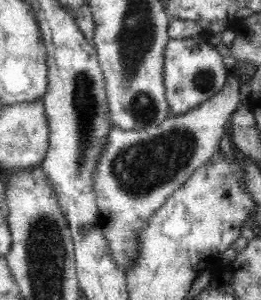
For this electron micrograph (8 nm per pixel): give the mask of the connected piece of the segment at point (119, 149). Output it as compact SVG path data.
M230 73L221 92L184 114L171 115L162 124L141 131L125 131L117 126L110 130L94 176L99 208L96 223L102 227L112 259L122 265L122 269L135 261L137 232L146 226L153 212L220 152L226 124L239 107L240 100L241 83L234 73Z

